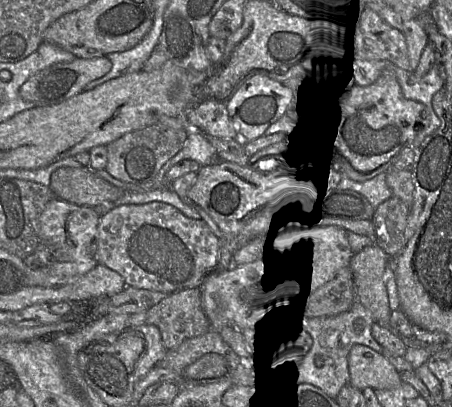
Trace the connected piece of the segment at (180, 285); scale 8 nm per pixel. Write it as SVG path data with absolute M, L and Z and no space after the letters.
M164 202L120 205L101 216L98 225L97 261L118 272L126 286L134 286L170 294L199 285L219 262L220 238L202 219L187 217L178 208Z

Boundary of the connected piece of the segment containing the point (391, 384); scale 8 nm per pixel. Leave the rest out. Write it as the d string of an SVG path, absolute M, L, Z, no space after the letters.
M361 344L354 345L348 355L349 384L363 390L372 388L374 390L395 389L402 383L399 372L380 353Z

